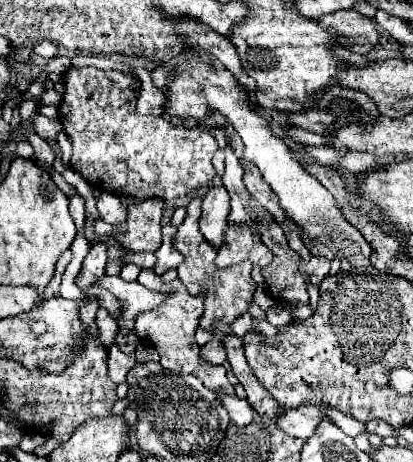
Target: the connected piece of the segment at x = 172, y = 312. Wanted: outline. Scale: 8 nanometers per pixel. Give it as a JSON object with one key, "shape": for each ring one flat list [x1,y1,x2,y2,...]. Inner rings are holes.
{"shape":[[183,285,179,287,179,291,175,295,169,295,159,307,151,309,151,311,143,311,141,315,135,317,135,329,133,333,139,339,149,339,149,343,159,351,161,355,161,365,173,373,193,373,197,375,203,385,215,393,227,393,227,395,235,395,233,385,227,379,227,371,223,365,215,367,205,363,199,357,199,345,195,343,193,335,195,329,199,325,199,317,203,313,203,295,199,297,191,297]]}

